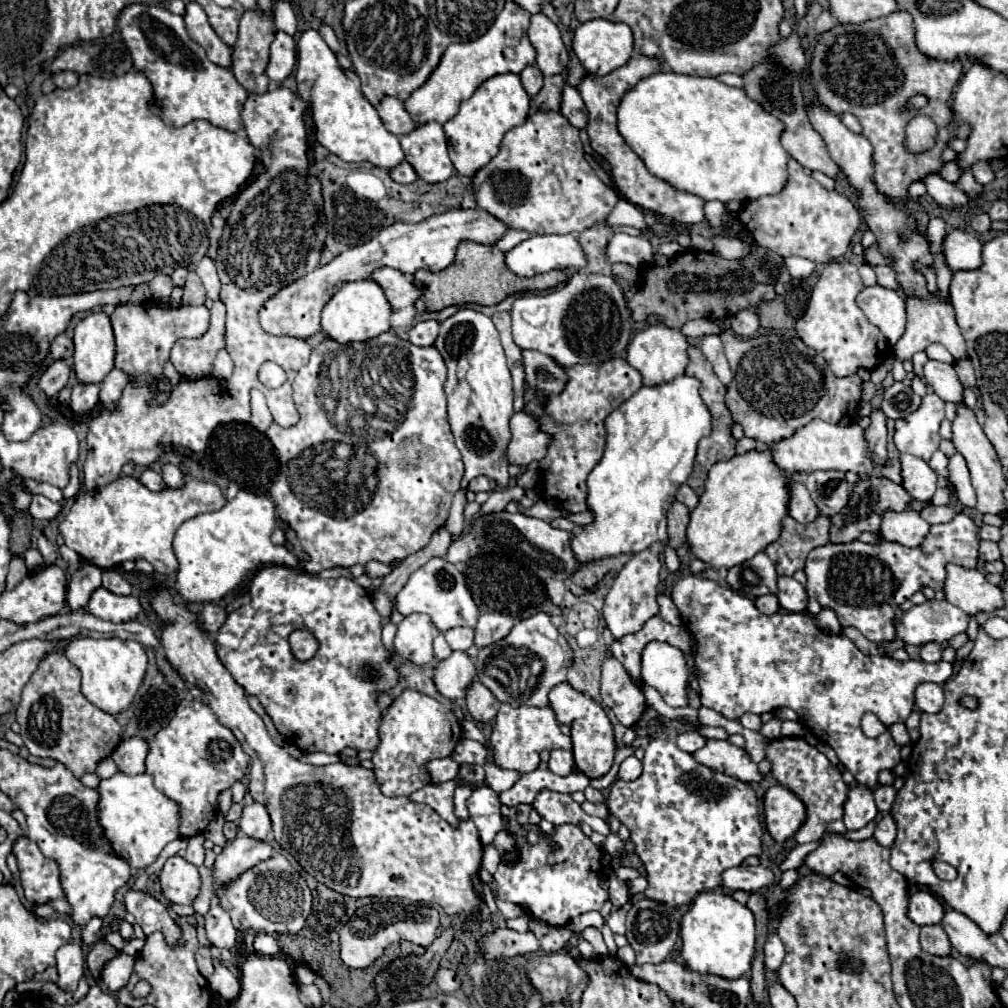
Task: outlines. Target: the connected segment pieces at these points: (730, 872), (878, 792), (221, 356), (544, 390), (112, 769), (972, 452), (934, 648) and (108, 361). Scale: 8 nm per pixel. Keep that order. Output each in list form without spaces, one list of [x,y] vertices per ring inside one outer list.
[[[732,867],[732,869],[726,869],[722,875],[720,875],[720,885],[730,889],[730,891],[736,891],[736,889],[742,889],[742,891],[760,891],[764,889],[766,885],[770,885],[774,881],[774,873],[770,869],[764,869],[764,867]]]
[[[878,785],[874,789],[874,797],[876,797],[876,807],[882,813],[888,813],[894,799],[896,799],[896,789],[892,785]]]
[[[226,349],[218,351],[216,359],[214,359],[214,369],[212,369],[214,377],[230,377],[232,375],[232,359],[226,353]]]
[[[522,349],[522,363],[524,383],[536,393],[536,403],[540,407],[546,405],[548,397],[560,395],[564,391],[564,385],[568,383],[568,373],[564,373],[564,367],[556,365],[552,357]]]
[[[106,757],[104,761],[100,761],[100,765],[96,767],[98,779],[108,779],[108,777],[112,777],[116,771],[118,771],[118,769],[116,769],[116,765],[114,765],[114,761],[112,761],[110,757]]]
[[[964,401],[956,403],[956,419],[952,421],[952,431],[954,431],[954,437],[952,437],[952,443],[954,447],[964,455],[966,463],[968,463],[968,469],[970,469],[970,477],[972,477],[972,487],[976,491],[976,497],[978,497],[978,503],[976,503],[976,509],[980,513],[1004,513],[1006,511],[1006,505],[1004,505],[1004,487],[1006,487],[1006,479],[1002,475],[1002,467],[1000,467],[1000,461],[996,457],[996,451],[992,447],[992,443],[988,441],[988,437],[984,435],[980,423],[976,421],[976,415],[970,407],[964,405]]]
[[[932,641],[932,643],[926,643],[920,647],[920,657],[926,661],[926,663],[936,663],[942,659],[942,645]]]
[[[92,313],[74,329],[74,373],[84,385],[102,383],[114,367],[114,335],[106,313]]]

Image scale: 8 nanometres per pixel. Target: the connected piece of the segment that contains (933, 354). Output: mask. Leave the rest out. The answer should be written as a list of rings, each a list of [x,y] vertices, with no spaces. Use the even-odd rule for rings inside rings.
[[[932,343],[932,345],[928,345],[928,347],[926,347],[926,355],[928,355],[930,359],[936,359],[936,361],[954,363],[954,357],[950,357],[948,349],[946,349],[944,345],[940,345],[940,343]]]

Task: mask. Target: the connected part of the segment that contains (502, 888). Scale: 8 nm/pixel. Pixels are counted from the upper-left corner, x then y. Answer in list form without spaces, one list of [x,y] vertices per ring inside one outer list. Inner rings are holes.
[[[578,825],[556,827],[556,833],[552,835],[552,839],[558,843],[558,851],[550,851],[546,837],[540,837],[538,845],[524,843],[520,847],[518,861],[512,863],[512,865],[510,863],[500,863],[494,877],[498,881],[498,897],[500,899],[516,903],[516,905],[524,907],[534,919],[540,919],[540,921],[544,921],[552,927],[558,927],[558,925],[566,925],[568,921],[572,921],[572,917],[578,917],[580,913],[600,909],[608,901],[608,893],[600,885],[602,851],[580,831]]]

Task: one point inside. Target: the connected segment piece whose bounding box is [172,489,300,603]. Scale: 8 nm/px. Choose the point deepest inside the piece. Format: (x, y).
(215, 551)

